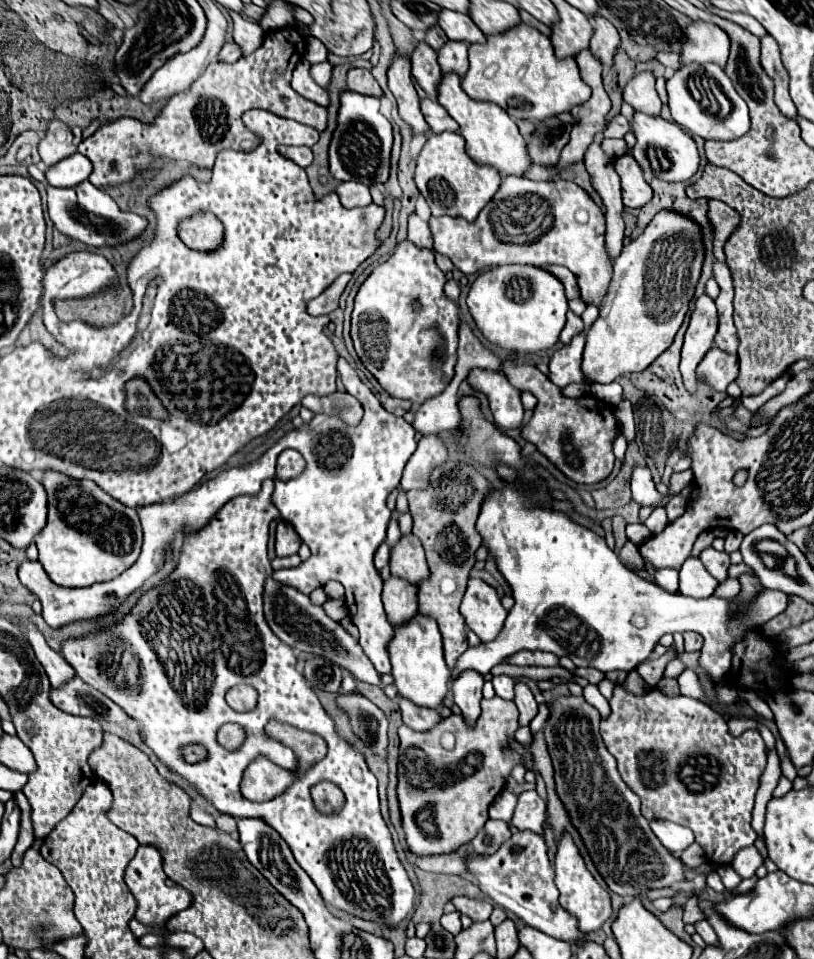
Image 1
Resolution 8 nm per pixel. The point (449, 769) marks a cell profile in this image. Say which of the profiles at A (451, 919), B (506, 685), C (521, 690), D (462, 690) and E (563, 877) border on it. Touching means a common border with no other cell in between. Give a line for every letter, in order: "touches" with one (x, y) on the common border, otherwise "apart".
A: apart
B: touches (502, 697)
C: touches (517, 712)
D: touches (476, 717)
E: apart

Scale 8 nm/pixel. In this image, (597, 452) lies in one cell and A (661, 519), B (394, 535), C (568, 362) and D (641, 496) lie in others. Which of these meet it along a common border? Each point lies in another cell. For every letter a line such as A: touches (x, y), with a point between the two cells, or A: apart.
A: apart
B: apart
C: touches (553, 382)
D: apart

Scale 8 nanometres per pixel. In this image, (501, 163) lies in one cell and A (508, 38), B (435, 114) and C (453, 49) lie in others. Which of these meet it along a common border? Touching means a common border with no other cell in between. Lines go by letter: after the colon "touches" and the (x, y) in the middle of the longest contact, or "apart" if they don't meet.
A: touches (485, 100)
B: touches (449, 114)
C: touches (453, 72)

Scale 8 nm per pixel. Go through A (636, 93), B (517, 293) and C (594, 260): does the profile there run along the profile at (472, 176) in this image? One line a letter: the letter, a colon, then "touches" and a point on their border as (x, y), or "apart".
A: apart
B: apart
C: touches (478, 213)

